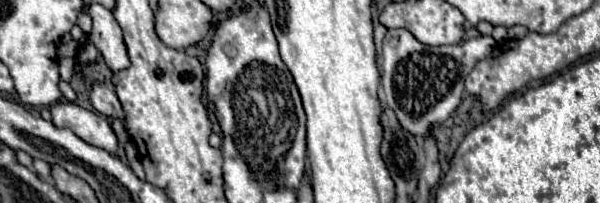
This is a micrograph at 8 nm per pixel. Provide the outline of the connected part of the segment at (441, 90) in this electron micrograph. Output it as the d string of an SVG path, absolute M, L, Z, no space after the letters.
M394 28L386 32L382 44L382 88L386 104L396 112L400 124L412 132L424 136L434 124L444 122L460 104L462 86L474 64L486 58L496 40L492 36L478 36L474 40L454 46L426 46L420 44L406 28Z

